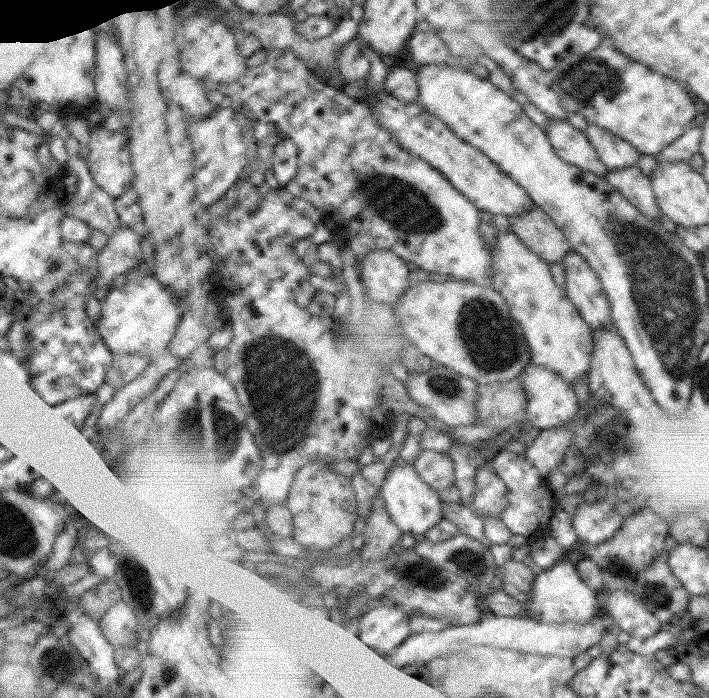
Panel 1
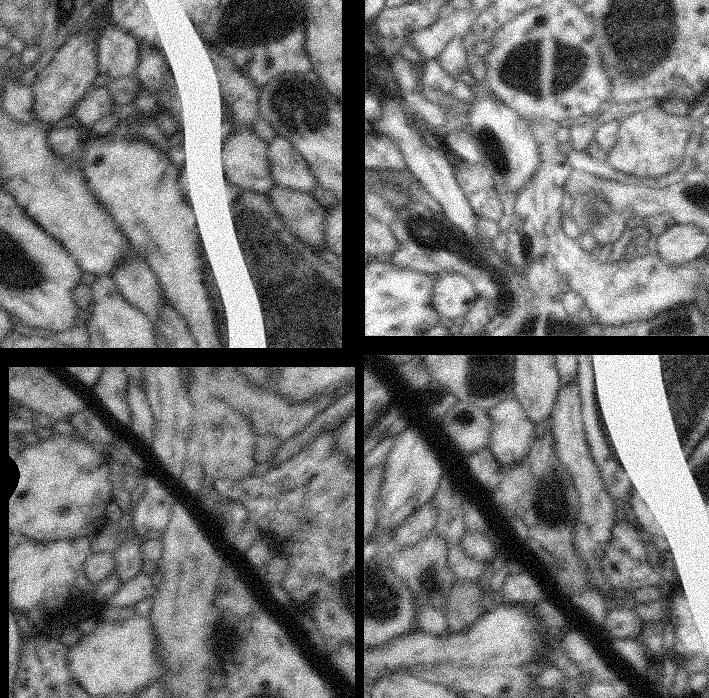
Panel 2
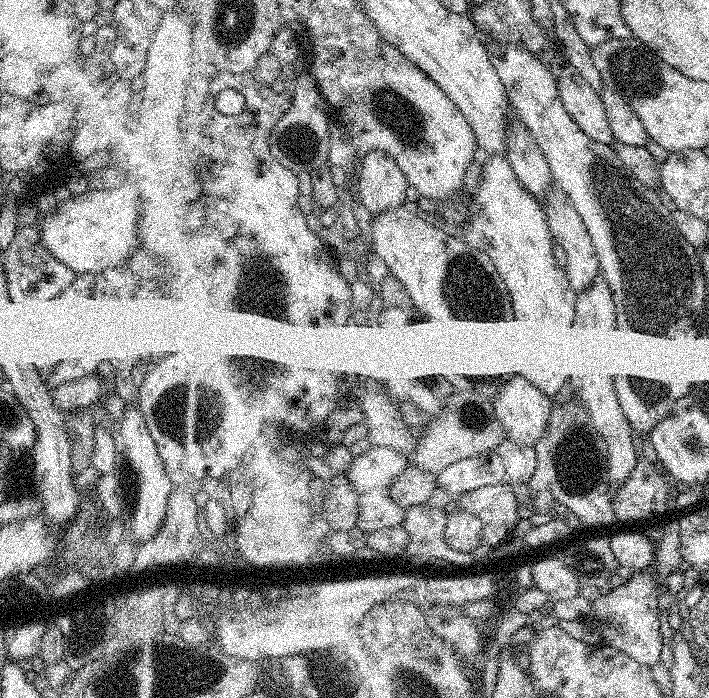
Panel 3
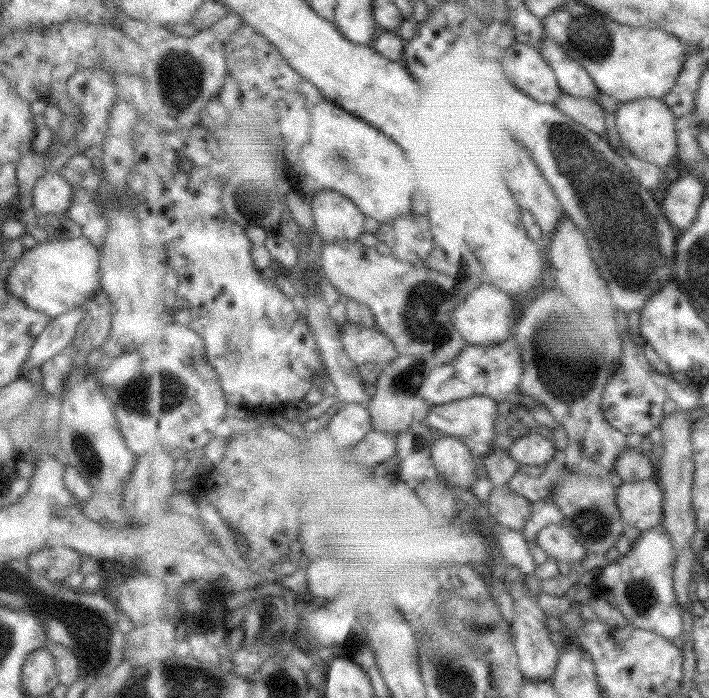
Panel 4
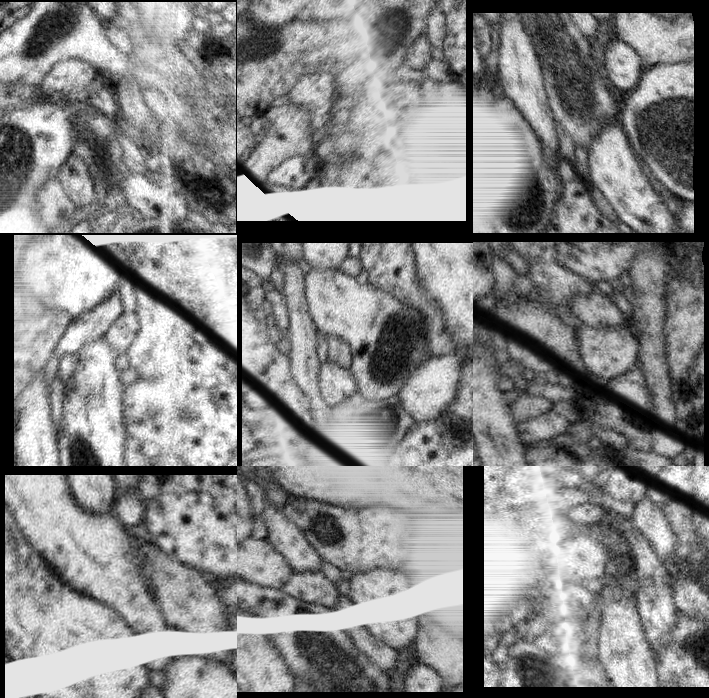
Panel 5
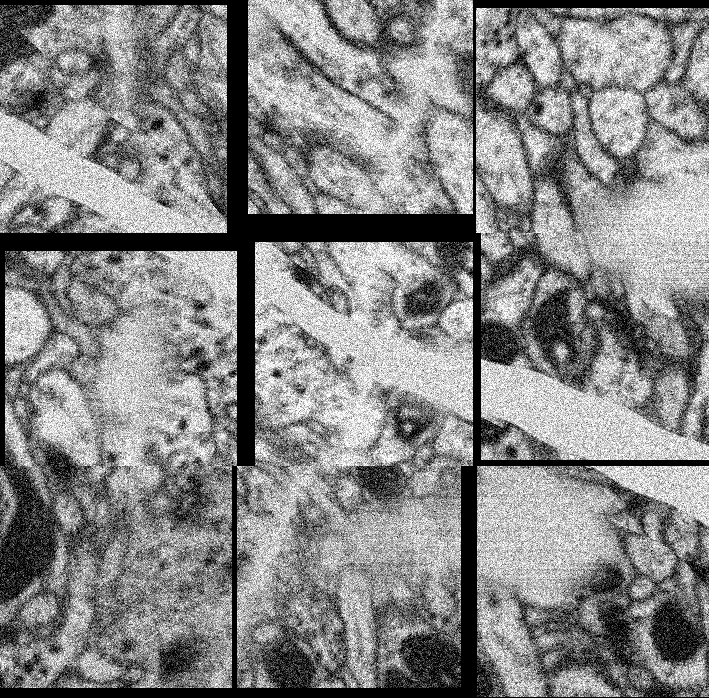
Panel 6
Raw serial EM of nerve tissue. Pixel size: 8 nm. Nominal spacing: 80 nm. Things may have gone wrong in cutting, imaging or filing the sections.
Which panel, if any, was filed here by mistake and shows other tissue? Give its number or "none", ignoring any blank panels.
none

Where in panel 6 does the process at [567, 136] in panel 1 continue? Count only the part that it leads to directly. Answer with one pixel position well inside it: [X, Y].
[514, 88]

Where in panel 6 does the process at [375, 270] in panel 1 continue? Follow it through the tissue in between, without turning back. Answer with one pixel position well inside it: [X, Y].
[339, 176]

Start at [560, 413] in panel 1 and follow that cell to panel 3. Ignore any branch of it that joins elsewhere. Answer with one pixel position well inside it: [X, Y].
[525, 413]

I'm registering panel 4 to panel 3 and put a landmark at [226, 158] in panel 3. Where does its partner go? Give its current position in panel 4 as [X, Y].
[188, 221]

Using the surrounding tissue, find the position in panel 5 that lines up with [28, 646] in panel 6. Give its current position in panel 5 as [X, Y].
[61, 103]

